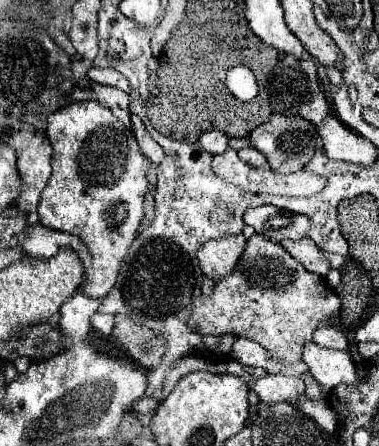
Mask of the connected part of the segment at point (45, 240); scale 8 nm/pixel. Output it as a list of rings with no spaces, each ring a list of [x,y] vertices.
[[[35,223],[27,229],[27,239],[23,239],[23,251],[31,257],[53,257],[59,247],[71,247],[81,257],[85,269],[91,265],[91,253],[77,235],[47,229],[41,223]]]

